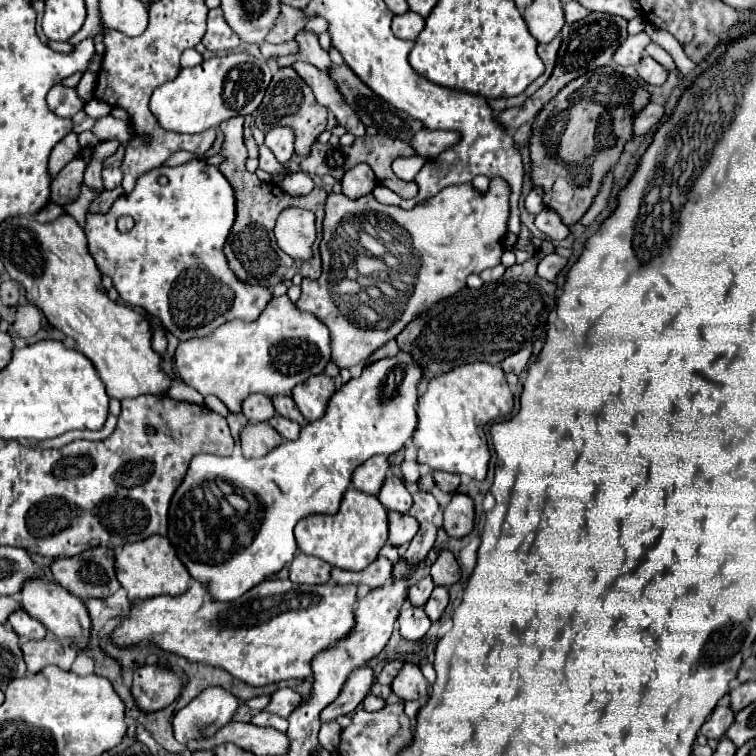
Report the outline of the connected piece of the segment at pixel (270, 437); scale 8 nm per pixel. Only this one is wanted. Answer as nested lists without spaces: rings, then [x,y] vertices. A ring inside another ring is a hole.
[[[258,422],[244,426],[244,430],[240,432],[240,442],[242,454],[246,458],[260,458],[280,446],[282,436],[268,422]]]

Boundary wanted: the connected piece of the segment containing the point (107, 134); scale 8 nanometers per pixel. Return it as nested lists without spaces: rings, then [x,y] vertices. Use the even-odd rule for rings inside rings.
[[[106,116],[106,118],[96,120],[92,132],[94,132],[100,140],[118,140],[118,142],[122,142],[122,144],[126,144],[126,142],[130,140],[130,134],[132,134],[128,122],[118,120],[118,118],[114,118],[114,116]]]

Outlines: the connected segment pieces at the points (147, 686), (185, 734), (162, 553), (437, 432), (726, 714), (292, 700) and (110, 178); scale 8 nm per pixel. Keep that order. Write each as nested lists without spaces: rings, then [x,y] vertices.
[[[144,664],[134,670],[132,696],[140,710],[156,712],[170,706],[182,692],[186,678],[160,664]]]
[[[210,686],[202,690],[188,706],[174,714],[174,738],[180,744],[196,738],[212,738],[216,730],[234,720],[238,708],[238,696],[222,686]]]
[[[150,536],[144,542],[126,544],[116,556],[116,576],[122,588],[128,592],[130,600],[146,600],[152,596],[180,596],[188,590],[192,576],[184,570],[184,564],[176,558],[172,544],[166,536]]]
[[[476,362],[458,366],[440,378],[432,378],[426,394],[420,398],[420,422],[412,436],[412,444],[418,448],[418,464],[428,464],[432,472],[444,470],[450,474],[466,474],[474,480],[484,480],[490,450],[486,446],[482,426],[507,416],[512,408],[514,398],[500,366]]]
[[[716,706],[714,710],[712,710],[712,714],[708,716],[708,720],[706,720],[706,724],[702,726],[702,734],[708,738],[708,740],[720,740],[724,734],[726,734],[726,730],[730,728],[730,724],[734,722],[734,712],[732,712],[732,708],[730,706]]]
[[[280,688],[272,694],[272,702],[266,710],[280,714],[282,718],[288,718],[288,714],[292,714],[292,710],[300,706],[300,702],[304,702],[304,696],[300,692],[296,692],[294,688]]]
[[[104,168],[102,178],[104,178],[106,190],[114,190],[122,184],[122,170],[120,168]]]

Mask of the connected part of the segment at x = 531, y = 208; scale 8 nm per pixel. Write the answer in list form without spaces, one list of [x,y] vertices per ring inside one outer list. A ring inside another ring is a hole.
[[[532,190],[528,196],[526,196],[526,200],[524,200],[524,206],[526,206],[526,210],[530,212],[530,214],[540,214],[542,210],[544,210],[544,204],[542,204],[542,194],[540,194],[540,190]]]

